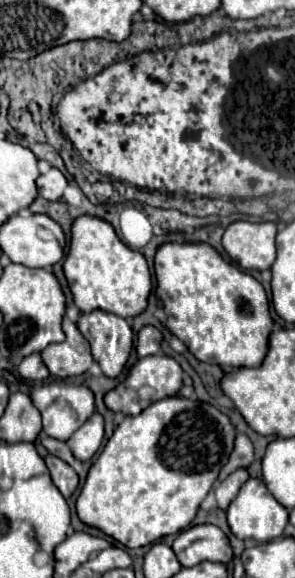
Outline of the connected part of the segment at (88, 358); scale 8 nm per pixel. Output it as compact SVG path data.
M64 318L62 330L66 334L66 340L60 344L50 344L42 352L42 360L48 366L52 376L58 378L70 378L70 376L80 376L84 374L90 364L92 364L92 354L90 354L90 344L88 340L80 334L74 322Z

